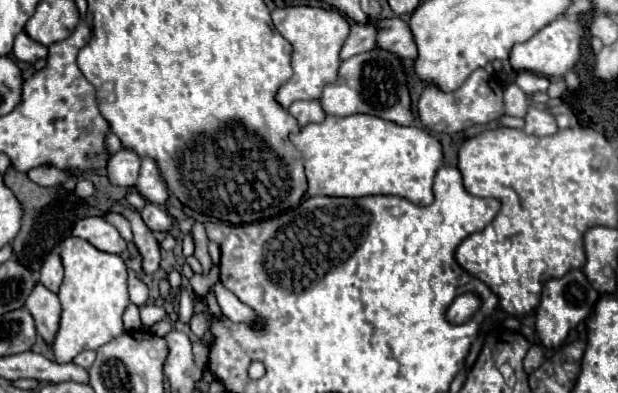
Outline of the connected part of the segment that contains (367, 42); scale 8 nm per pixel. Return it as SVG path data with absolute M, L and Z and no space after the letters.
M368 22L368 24L352 24L350 36L348 36L348 40L344 42L344 46L342 46L340 58L342 58L342 60L348 60L348 58L354 56L354 54L372 50L372 48L376 46L376 34L378 34L376 22Z

